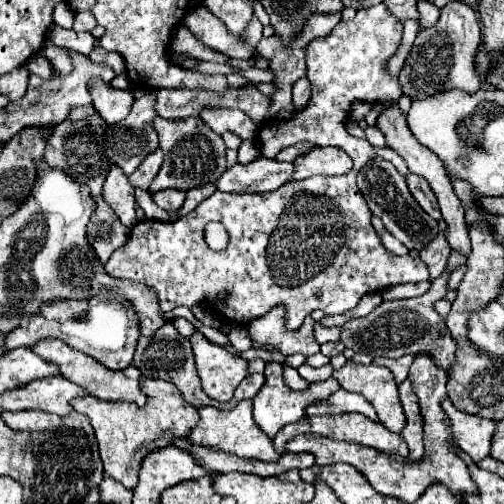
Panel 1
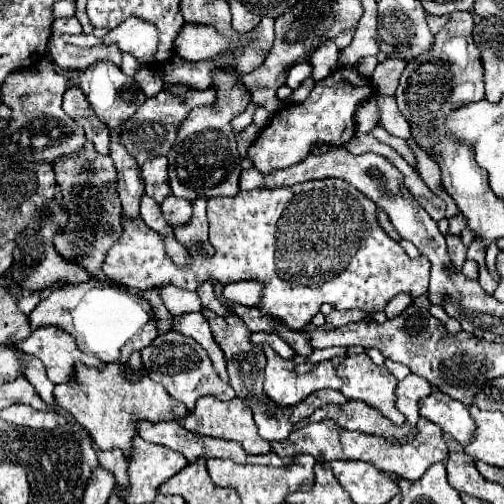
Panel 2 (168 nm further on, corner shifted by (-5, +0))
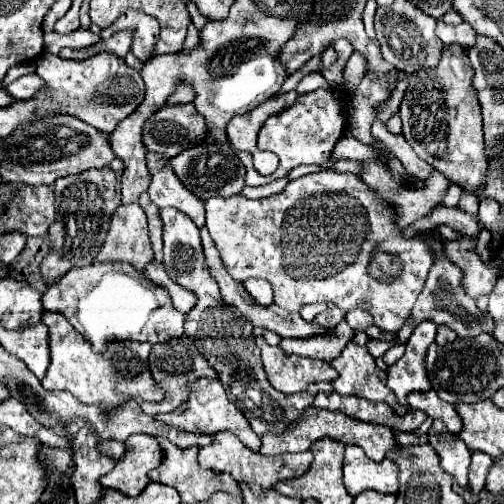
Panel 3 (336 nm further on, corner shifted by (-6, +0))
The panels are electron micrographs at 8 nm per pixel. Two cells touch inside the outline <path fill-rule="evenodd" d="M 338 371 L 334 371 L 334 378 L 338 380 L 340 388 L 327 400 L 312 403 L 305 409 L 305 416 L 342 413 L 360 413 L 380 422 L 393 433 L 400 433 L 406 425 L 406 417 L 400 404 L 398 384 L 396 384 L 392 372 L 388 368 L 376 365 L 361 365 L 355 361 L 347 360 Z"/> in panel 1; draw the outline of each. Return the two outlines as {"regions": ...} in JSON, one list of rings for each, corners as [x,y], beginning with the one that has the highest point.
{"regions":[[[[347,360],[338,371],[334,371],[334,378],[338,380],[340,388],[350,391],[351,393],[359,393],[363,399],[370,402],[374,407],[379,422],[393,433],[400,433],[406,425],[406,417],[400,404],[398,384],[396,384],[392,372],[388,368],[376,365],[374,362],[370,365],[361,365],[355,361]]],[[[342,388],[330,395],[329,399],[314,402],[305,409],[305,416],[307,417],[342,413],[360,413],[361,415],[366,415],[372,421],[379,422],[376,411],[369,401],[363,399],[359,393],[351,393]]]]}

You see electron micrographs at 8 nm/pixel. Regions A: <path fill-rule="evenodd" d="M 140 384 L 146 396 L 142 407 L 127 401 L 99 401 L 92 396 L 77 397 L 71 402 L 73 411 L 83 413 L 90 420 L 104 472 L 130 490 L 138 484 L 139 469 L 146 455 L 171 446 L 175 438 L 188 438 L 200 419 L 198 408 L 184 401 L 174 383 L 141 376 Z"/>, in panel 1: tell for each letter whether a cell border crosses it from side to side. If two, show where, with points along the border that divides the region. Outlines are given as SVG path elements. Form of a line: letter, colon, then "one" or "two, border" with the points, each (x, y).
A: one

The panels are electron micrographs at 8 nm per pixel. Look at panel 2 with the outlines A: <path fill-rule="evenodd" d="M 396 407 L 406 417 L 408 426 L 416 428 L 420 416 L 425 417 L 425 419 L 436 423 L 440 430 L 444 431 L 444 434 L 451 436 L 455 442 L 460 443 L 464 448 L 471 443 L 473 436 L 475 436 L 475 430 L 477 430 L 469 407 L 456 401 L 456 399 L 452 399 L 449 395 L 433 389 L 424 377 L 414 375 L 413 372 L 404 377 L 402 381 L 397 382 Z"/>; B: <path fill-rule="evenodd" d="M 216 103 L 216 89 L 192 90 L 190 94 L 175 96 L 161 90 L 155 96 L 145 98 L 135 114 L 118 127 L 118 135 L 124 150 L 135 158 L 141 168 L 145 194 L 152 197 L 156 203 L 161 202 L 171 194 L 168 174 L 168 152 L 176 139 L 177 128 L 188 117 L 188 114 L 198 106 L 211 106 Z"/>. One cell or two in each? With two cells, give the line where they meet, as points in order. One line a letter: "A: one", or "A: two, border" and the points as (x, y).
A: two, border (433, 389), (418, 403), (418, 413), (420, 415)
B: two, border (167, 156), (154, 156), (140, 166)

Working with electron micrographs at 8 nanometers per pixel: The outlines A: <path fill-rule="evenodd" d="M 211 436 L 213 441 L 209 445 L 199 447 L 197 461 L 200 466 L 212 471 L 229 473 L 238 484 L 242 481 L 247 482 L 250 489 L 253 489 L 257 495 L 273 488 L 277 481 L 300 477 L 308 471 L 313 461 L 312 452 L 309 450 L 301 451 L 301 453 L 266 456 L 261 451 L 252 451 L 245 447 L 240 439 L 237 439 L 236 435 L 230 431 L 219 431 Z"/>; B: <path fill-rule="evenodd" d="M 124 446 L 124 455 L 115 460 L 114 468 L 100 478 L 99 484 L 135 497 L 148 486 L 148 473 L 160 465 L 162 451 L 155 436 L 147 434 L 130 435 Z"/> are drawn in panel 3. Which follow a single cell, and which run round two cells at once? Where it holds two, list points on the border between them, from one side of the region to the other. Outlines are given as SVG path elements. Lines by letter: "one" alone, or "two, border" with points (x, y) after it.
A: one
B: one

